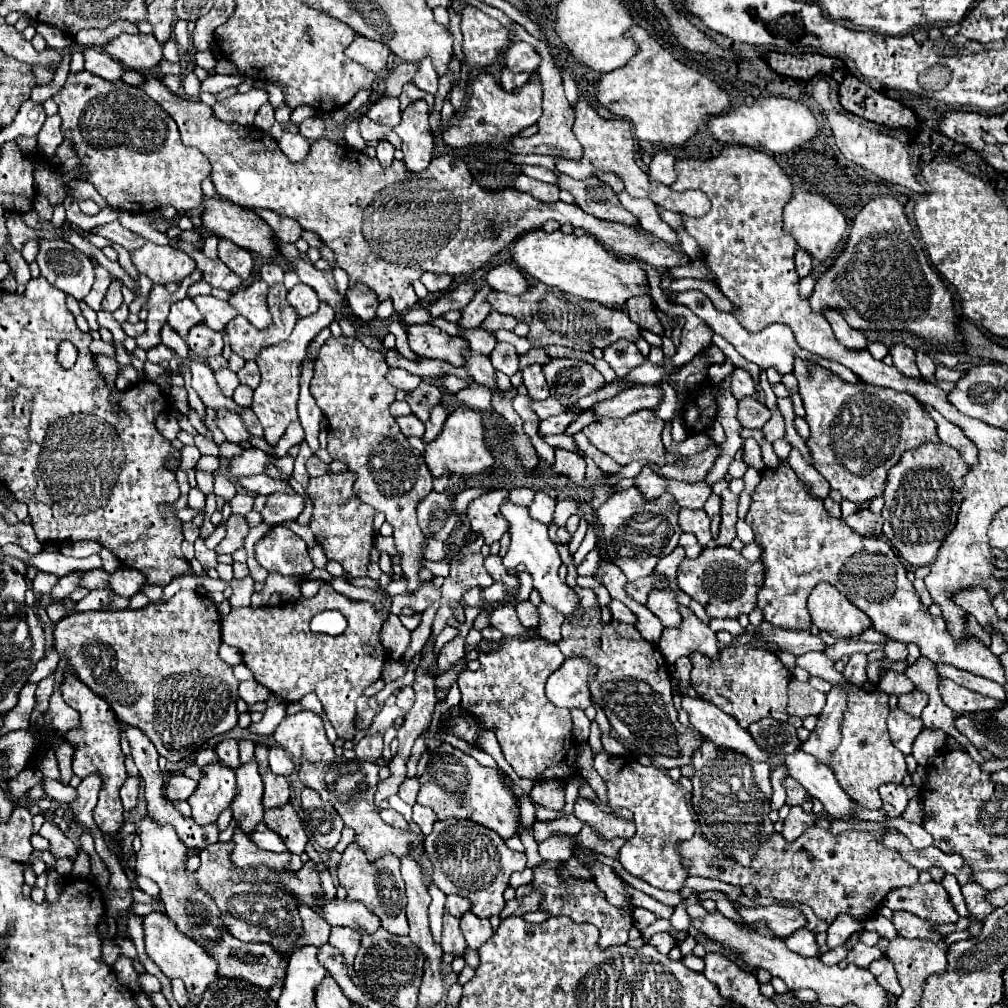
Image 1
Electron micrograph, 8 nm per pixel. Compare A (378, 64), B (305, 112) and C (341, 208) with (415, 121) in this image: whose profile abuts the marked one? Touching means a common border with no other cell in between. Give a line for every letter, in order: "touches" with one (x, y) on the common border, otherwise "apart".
A: apart
B: apart
C: touches (416, 171)

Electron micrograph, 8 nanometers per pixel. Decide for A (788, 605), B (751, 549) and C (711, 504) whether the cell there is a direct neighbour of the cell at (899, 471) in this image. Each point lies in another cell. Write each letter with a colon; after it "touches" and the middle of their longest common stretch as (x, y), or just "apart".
A: touches (896, 551)
B: apart
C: apart

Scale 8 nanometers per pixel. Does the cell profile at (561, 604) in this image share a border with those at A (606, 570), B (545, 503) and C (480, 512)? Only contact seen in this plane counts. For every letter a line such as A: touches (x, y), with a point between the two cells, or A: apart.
A: apart
B: touches (536, 518)
C: touches (502, 514)

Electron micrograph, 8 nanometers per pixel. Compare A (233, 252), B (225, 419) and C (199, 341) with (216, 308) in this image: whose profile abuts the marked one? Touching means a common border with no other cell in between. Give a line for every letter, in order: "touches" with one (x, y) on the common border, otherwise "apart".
A: apart
B: apart
C: touches (211, 328)

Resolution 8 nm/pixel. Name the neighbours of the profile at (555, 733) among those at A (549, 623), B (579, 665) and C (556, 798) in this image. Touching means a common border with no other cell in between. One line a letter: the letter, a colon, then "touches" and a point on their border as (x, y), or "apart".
A: touches (545, 639)
B: touches (551, 700)
C: touches (549, 780)

